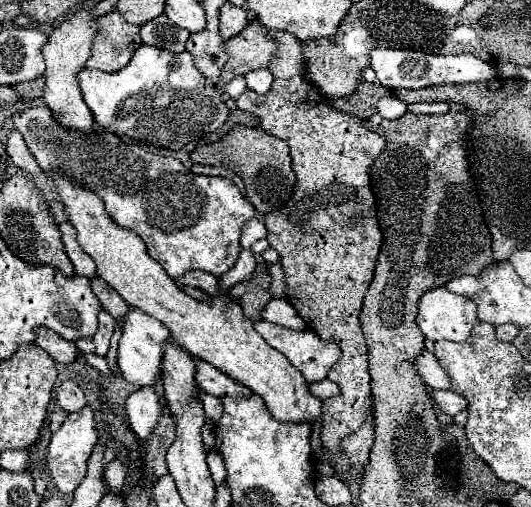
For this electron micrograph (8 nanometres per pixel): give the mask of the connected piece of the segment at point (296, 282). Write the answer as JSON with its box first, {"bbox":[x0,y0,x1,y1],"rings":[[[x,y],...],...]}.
{"bbox":[235,31,385,483],"rings":[[[269,31],[269,35],[279,41],[279,51],[269,65],[275,77],[273,87],[267,95],[247,89],[235,103],[239,109],[257,115],[259,127],[283,139],[291,149],[293,171],[297,175],[295,193],[283,209],[265,215],[269,231],[267,241],[281,255],[289,303],[309,329],[325,341],[333,339],[341,349],[339,361],[327,375],[341,387],[341,395],[323,401],[323,447],[317,457],[327,461],[327,449],[337,477],[345,473],[345,461],[349,457],[351,471],[341,477],[349,483],[367,465],[373,445],[373,415],[369,411],[373,403],[369,387],[371,377],[367,373],[367,347],[359,325],[359,313],[381,247],[381,229],[369,171],[377,155],[385,149],[385,139],[377,131],[367,129],[359,117],[333,109],[325,97],[317,99],[321,93],[305,77],[305,55],[297,37],[285,31]]]}

